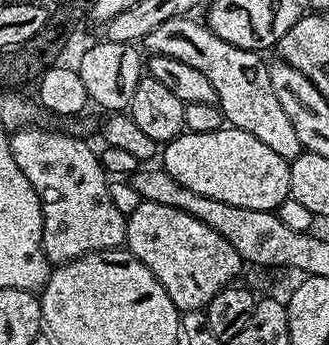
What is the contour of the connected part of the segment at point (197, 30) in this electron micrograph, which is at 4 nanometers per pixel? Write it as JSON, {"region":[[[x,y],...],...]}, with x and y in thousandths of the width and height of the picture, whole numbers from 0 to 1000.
{"region":[[[556,46],[498,61],[435,113],[435,136],[456,157],[523,162],[526,171],[550,174],[559,186],[605,200],[638,235],[644,255],[657,255],[657,278],[663,281],[657,304],[675,316],[675,330],[708,374],[739,377],[778,394],[778,406],[815,417],[815,429],[827,429],[827,441],[854,458],[878,464],[921,446],[924,438],[909,400],[900,394],[900,380],[888,374],[888,357],[875,351],[863,313],[851,313],[851,290],[839,290],[839,267],[827,267],[812,177],[799,177],[793,171],[799,165],[781,148],[720,139],[711,128],[693,128],[687,116],[657,104],[623,67],[611,61],[602,67],[584,55],[587,49]]]}

